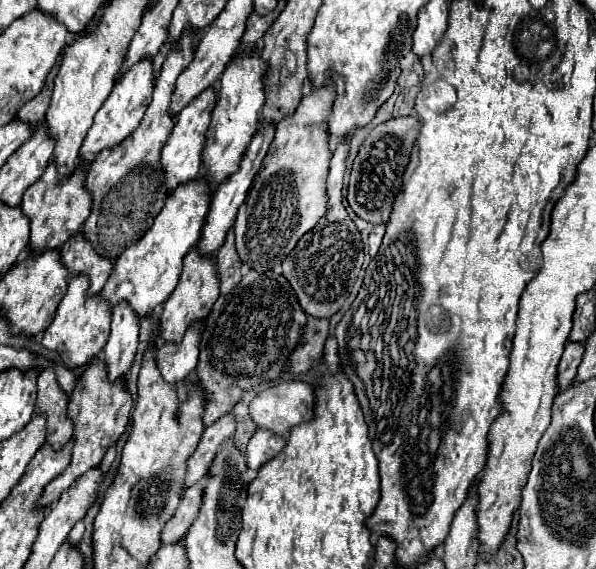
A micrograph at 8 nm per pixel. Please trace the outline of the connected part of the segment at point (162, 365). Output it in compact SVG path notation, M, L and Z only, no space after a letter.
M194 323L180 343L164 343L156 351L156 367L166 383L176 383L196 369L200 333L202 323Z

